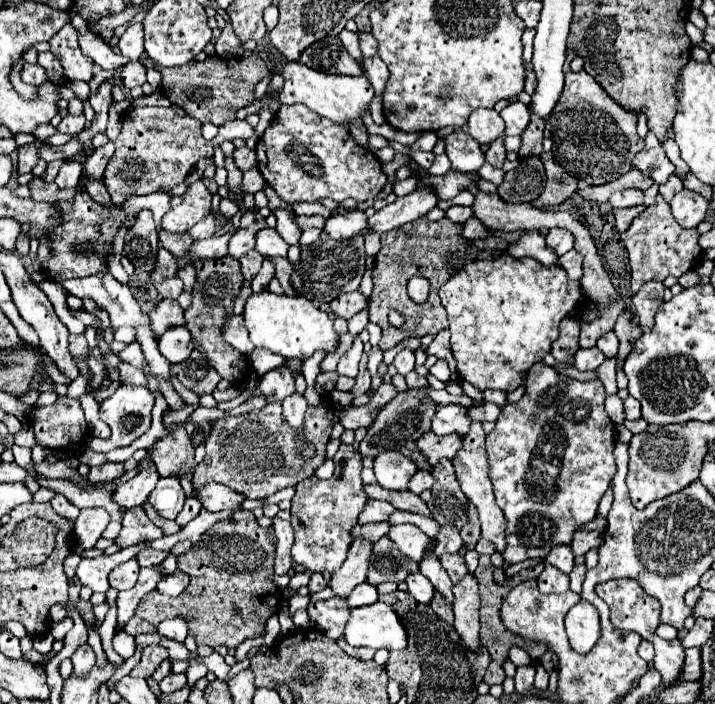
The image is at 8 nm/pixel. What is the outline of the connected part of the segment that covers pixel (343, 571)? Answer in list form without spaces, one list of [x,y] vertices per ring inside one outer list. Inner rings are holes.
[[[355,539],[351,543],[349,555],[345,563],[341,565],[339,571],[331,575],[331,589],[335,591],[337,597],[349,597],[349,593],[367,579],[367,567],[369,567],[369,557],[371,557],[371,545],[367,539]]]

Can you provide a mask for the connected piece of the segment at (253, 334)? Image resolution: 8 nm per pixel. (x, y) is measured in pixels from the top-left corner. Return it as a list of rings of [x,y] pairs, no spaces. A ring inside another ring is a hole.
[[[271,291],[253,293],[245,301],[243,309],[243,321],[249,331],[249,339],[255,347],[269,349],[283,357],[299,357],[307,359],[313,355],[315,349],[333,351],[339,343],[339,337],[333,329],[331,317],[317,309],[309,299],[305,297],[287,297],[287,295],[275,295]]]

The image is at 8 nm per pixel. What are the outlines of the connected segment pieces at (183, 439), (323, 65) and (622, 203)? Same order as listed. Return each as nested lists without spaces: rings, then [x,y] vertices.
[[[175,423],[173,433],[157,441],[149,451],[151,459],[157,465],[161,477],[181,477],[195,469],[195,447],[191,447],[191,437],[185,429]]]
[[[337,35],[315,41],[307,51],[303,51],[299,61],[315,71],[331,75],[363,75],[363,67],[349,55]]]
[[[623,189],[623,191],[615,191],[609,197],[609,203],[613,207],[633,207],[633,205],[641,205],[645,199],[641,189]]]

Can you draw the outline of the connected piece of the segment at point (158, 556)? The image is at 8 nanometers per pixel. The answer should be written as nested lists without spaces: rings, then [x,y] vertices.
[[[143,549],[143,551],[137,555],[137,561],[139,561],[141,567],[149,567],[149,565],[155,565],[155,563],[163,563],[167,557],[169,557],[169,551]]]

